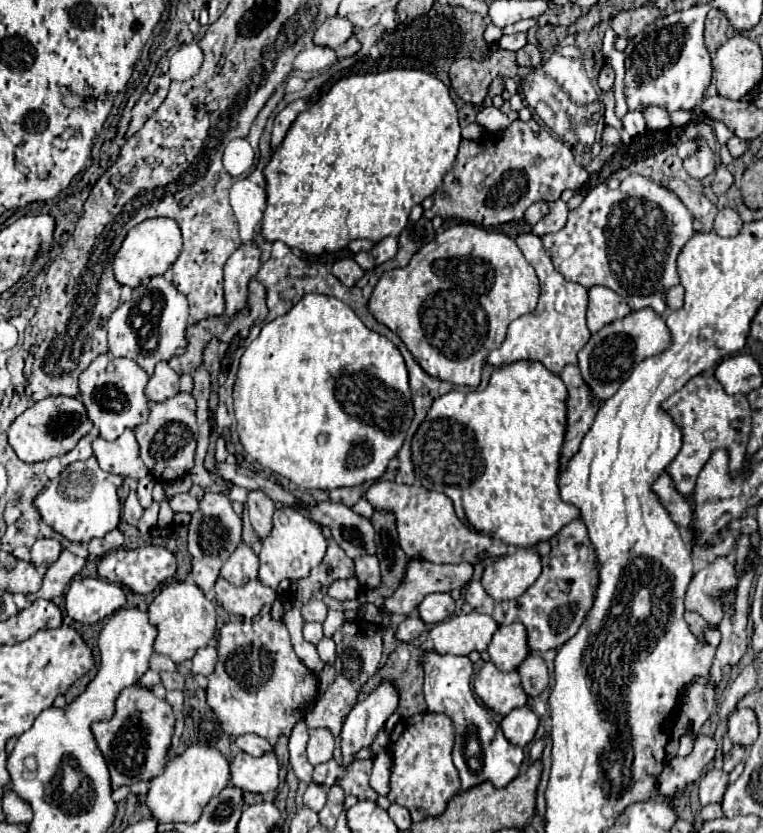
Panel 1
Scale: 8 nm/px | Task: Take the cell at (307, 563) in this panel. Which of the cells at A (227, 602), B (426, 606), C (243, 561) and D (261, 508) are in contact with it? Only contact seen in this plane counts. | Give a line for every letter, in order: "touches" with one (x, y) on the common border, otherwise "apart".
A: touches (265, 585)
B: apart
C: touches (258, 564)
D: touches (271, 527)

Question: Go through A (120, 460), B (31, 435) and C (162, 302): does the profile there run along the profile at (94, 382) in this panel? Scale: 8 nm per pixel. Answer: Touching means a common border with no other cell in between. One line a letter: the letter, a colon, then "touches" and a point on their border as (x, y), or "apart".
A: touches (115, 438)
B: touches (86, 411)
C: touches (132, 360)

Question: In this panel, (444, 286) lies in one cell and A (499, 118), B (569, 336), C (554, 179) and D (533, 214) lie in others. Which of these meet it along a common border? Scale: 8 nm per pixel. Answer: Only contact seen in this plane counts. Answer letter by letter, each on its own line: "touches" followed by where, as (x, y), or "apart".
A: apart
B: touches (523, 314)
C: touches (478, 225)
D: apart

